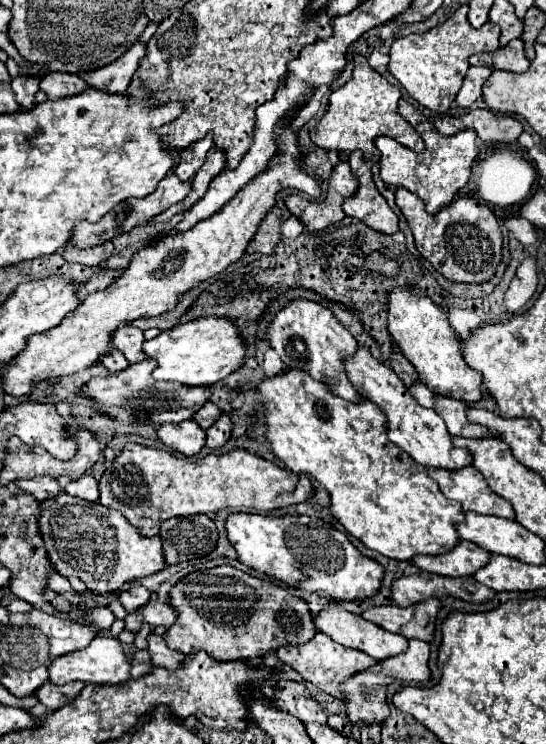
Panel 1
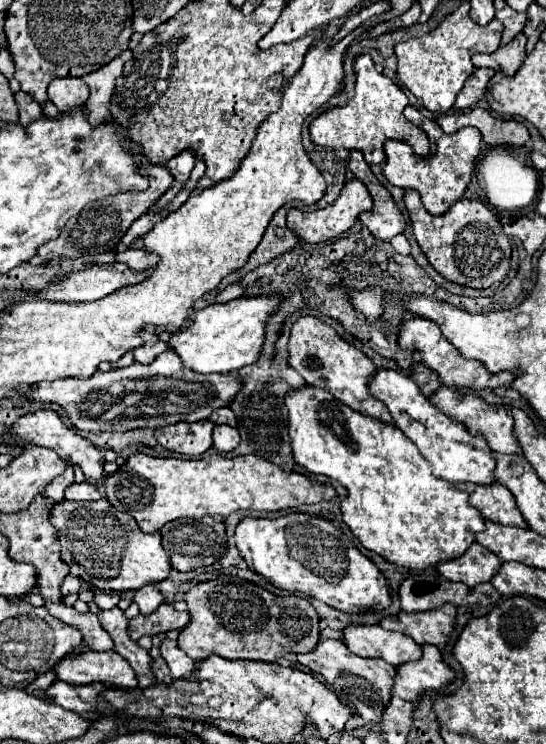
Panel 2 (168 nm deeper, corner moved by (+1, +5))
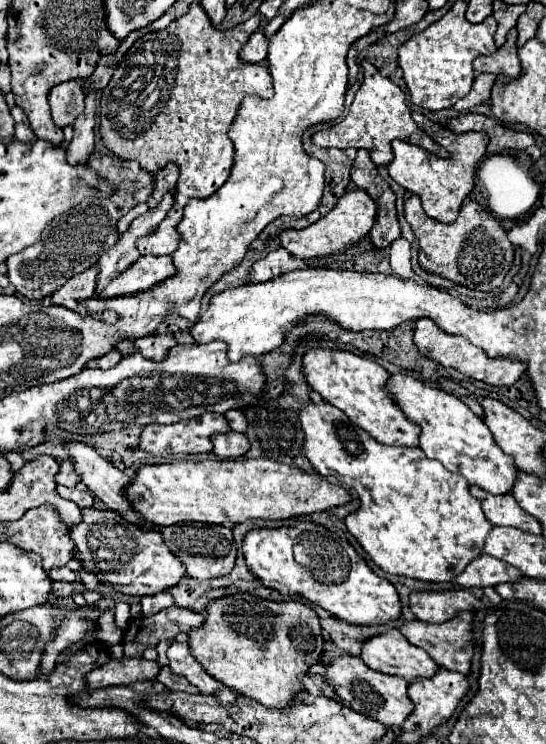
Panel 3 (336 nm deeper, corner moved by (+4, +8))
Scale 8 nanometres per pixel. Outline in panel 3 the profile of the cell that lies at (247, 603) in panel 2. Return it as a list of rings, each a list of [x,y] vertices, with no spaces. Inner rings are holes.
[[[236,592],[216,598],[206,606],[206,620],[198,630],[190,630],[188,646],[202,668],[210,676],[218,678],[218,682],[224,682],[224,686],[230,686],[232,690],[250,696],[268,708],[284,708],[298,690],[304,690],[304,686],[298,682],[298,674],[306,672],[310,664],[320,662],[324,638],[318,616],[310,606],[296,600],[274,602],[254,594]]]

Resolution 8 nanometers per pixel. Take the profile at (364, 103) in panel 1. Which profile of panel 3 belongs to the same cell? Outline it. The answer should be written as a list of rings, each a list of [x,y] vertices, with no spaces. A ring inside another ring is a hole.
[[[362,60],[360,64],[364,68],[364,80],[356,92],[356,98],[350,106],[350,112],[348,116],[330,126],[328,130],[322,130],[322,132],[316,132],[312,136],[312,142],[318,144],[318,146],[324,146],[324,148],[366,148],[370,152],[370,158],[376,166],[380,164],[390,164],[392,162],[392,148],[390,148],[390,142],[394,138],[398,140],[404,140],[404,142],[410,142],[410,144],[416,144],[436,156],[442,156],[442,158],[448,158],[448,152],[438,146],[424,130],[418,128],[418,124],[410,118],[410,108],[406,106],[406,96],[404,92],[386,76],[382,76],[374,64],[370,64],[368,60]]]

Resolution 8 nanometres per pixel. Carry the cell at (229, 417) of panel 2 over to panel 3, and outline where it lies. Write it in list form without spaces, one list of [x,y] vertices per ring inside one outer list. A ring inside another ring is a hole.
[[[230,410],[224,416],[226,416],[226,420],[228,420],[228,424],[230,424],[232,430],[238,430],[238,432],[246,430],[246,418],[242,416],[240,410]]]

